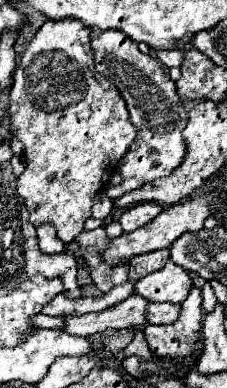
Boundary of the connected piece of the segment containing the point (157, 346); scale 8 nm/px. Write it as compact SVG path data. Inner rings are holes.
M193 285L187 299L183 301L181 315L173 325L145 325L143 333L153 355L167 355L173 359L187 357L199 349L201 321L201 289Z

